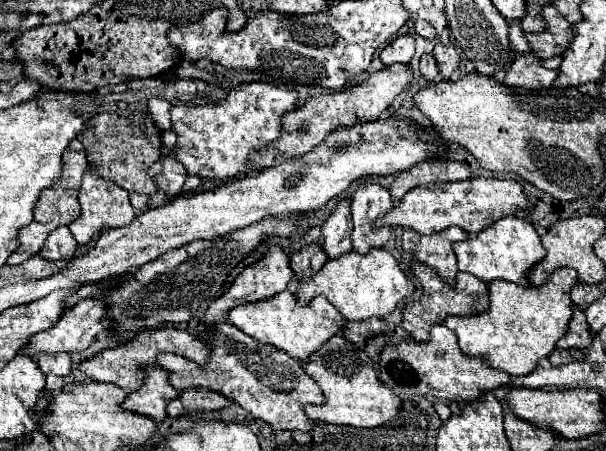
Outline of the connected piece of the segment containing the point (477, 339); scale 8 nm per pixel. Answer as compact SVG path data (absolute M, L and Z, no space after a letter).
M571 267L555 269L547 285L543 287L519 287L515 283L495 281L495 283L489 283L489 301L491 301L489 311L475 317L447 317L445 325L459 337L459 347L465 355L485 357L493 367L513 377L529 375L539 365L541 359L549 357L557 349L557 341L567 333L567 323L571 321L571 315L573 315L573 301L569 293L571 293L571 287L577 283L579 283L577 271Z

